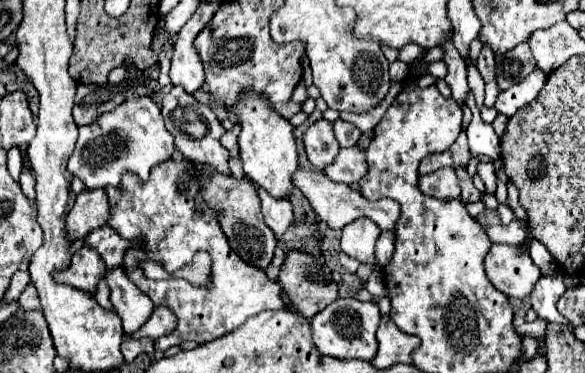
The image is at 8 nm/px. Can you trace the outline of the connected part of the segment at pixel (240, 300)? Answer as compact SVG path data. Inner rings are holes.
M170 157L168 161L156 165L146 181L128 171L122 175L120 189L106 187L112 213L108 225L126 239L144 239L144 249L128 249L124 257L128 279L152 299L154 307L166 305L178 317L176 331L156 339L156 349L162 351L188 339L196 343L214 341L264 309L286 307L280 297L280 283L270 281L262 269L244 263L230 249L220 227L218 213L202 199L202 193L198 191L200 185L194 177L196 173L192 173L192 169L194 165L188 159ZM198 249L206 249L214 259L212 285L208 289L196 289L194 285L188 285L188 281L178 279L148 281L138 269L140 259L154 259L170 271L176 271L188 265Z

